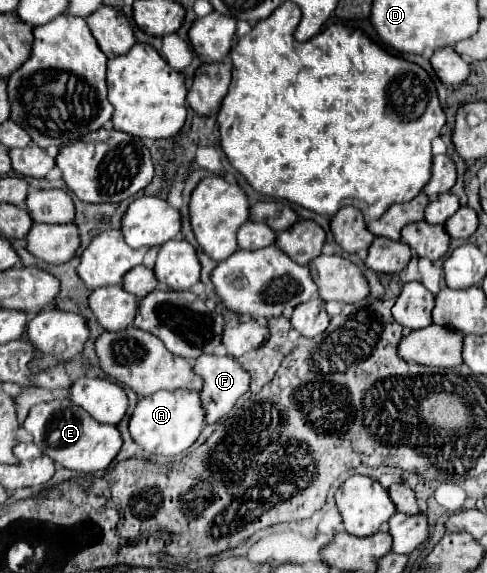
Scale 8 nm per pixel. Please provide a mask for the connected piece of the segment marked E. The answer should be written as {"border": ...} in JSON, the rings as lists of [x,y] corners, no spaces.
{"border":[[[68,396],[62,400],[50,400],[32,406],[28,418],[24,420],[24,428],[32,434],[34,444],[56,464],[84,474],[106,472],[122,448],[122,434],[116,424],[96,422],[90,418],[90,414],[86,414],[86,410],[74,406]]]}

